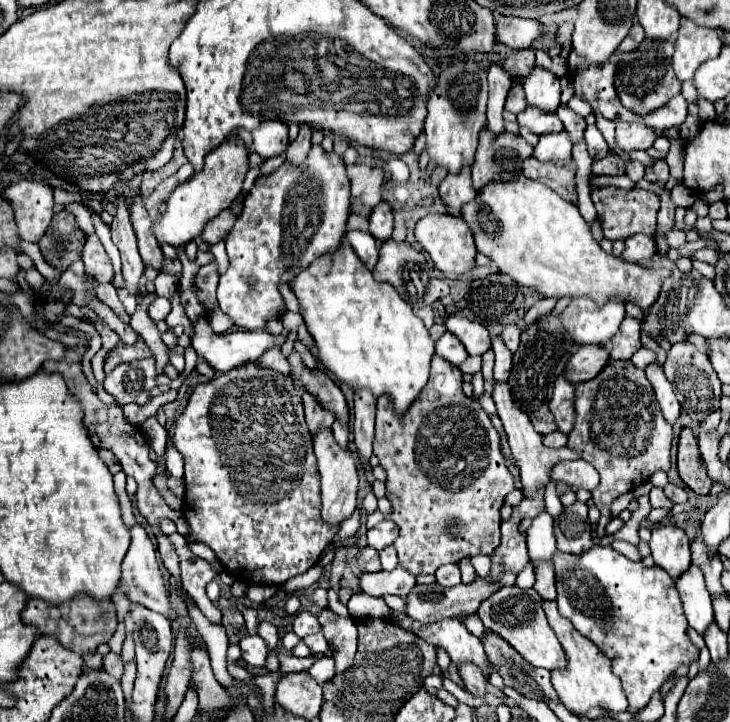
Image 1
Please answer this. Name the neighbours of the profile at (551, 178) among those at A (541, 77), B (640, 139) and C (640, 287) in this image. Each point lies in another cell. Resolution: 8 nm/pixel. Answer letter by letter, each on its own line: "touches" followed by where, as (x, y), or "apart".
A: apart
B: apart
C: touches (548, 186)

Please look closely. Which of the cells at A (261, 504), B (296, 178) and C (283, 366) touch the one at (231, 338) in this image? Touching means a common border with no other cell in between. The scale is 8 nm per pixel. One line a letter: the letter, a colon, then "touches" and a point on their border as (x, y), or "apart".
A: touches (238, 365)
B: touches (249, 330)
C: touches (267, 350)

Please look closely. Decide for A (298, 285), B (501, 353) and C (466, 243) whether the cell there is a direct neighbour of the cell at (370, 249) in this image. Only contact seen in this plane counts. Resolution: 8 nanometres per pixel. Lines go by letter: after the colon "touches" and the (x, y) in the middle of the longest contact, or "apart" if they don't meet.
A: touches (357, 255)
B: apart
C: apart

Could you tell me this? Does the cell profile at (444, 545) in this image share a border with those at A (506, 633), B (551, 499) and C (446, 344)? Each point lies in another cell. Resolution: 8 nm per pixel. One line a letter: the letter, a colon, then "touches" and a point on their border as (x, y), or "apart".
A: apart
B: apart
C: touches (446, 360)

